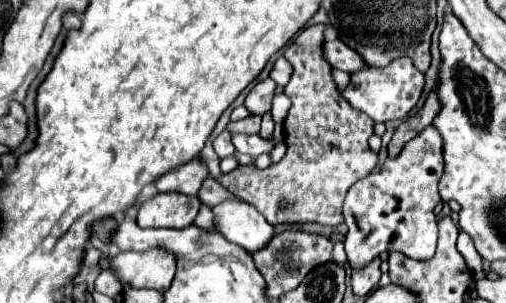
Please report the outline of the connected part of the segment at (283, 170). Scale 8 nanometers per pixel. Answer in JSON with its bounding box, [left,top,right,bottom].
[220,24,378,226]

